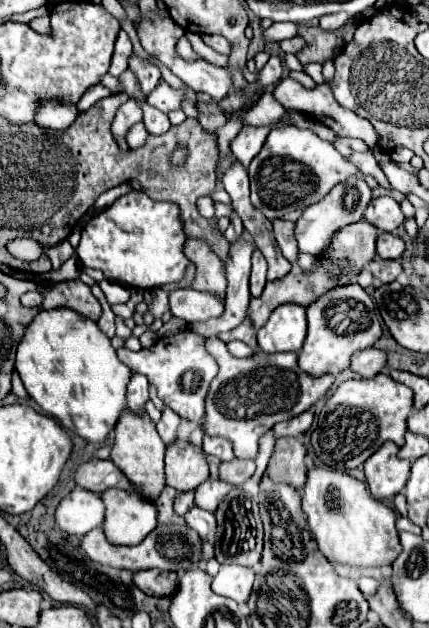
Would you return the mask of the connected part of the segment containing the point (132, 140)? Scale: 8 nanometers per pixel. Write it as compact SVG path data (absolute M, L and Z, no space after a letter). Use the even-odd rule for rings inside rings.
M139 122L128 132L128 144L130 144L130 148L132 150L136 150L136 148L140 148L146 142L146 139L149 135L146 135L145 126L143 122Z

